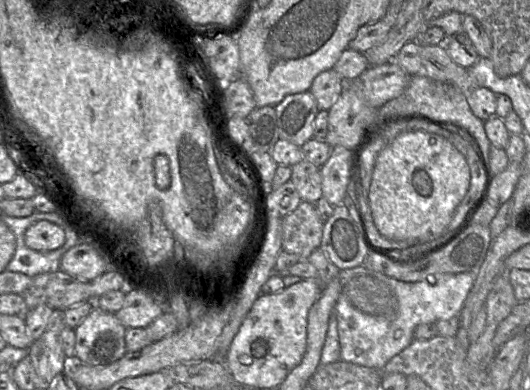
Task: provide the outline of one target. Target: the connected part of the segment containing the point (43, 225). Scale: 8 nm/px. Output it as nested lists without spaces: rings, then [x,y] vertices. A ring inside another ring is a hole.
[[[46,220],[32,224],[25,232],[27,247],[38,252],[50,252],[61,248],[66,242],[62,227]]]

